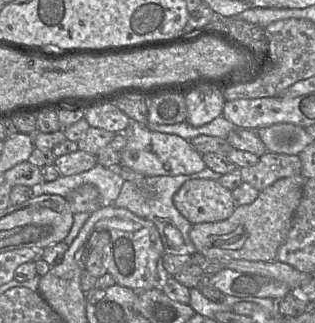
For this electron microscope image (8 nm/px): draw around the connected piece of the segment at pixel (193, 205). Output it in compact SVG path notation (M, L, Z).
M211 179L186 181L174 194L173 204L192 225L226 220L236 208L232 192Z

